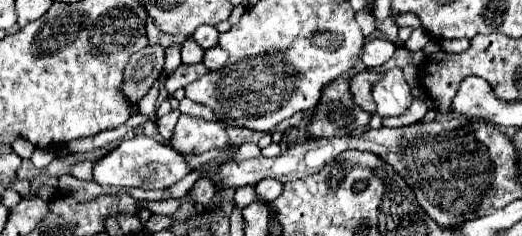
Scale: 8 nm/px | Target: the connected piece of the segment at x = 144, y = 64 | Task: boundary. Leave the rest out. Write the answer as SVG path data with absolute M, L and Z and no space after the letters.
M147 45L139 53L133 53L125 65L125 77L121 83L123 97L137 105L141 97L147 95L151 85L159 79L165 63L165 49L159 45Z

